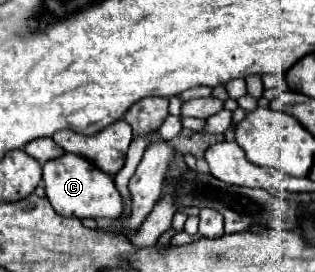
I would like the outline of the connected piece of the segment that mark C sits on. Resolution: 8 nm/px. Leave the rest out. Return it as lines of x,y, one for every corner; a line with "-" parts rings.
63,154
63,158
55,158
43,164
43,182
45,194
51,206
61,216
75,216
75,218
119,218
123,214
123,200
117,192
113,178
93,166
89,160
77,154

